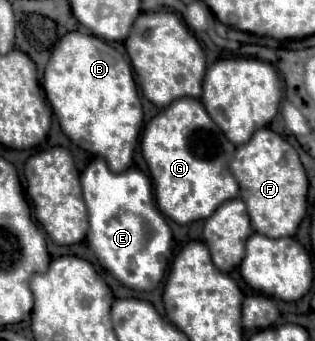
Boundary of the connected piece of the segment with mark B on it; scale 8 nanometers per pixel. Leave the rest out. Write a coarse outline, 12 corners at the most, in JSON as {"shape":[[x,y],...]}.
{"shape":[[67,33],[43,89],[61,131],[125,171],[143,107],[125,57]]}

